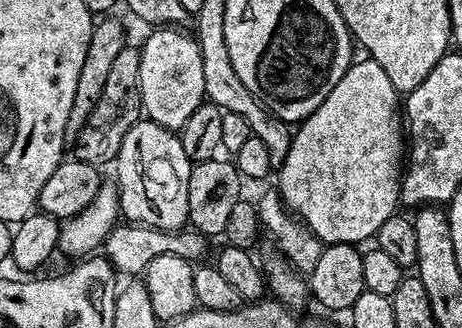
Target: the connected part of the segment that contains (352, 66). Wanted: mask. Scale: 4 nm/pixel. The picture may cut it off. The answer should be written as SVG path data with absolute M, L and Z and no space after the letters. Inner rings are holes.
M363 57L363 62L357 60L351 61L346 67L344 76L338 78L335 86L331 86L330 91L322 96L322 102L315 110L301 123L299 130L293 131L288 156L277 167L276 178L278 174L277 193L280 195L291 214L299 217L305 222L306 227L318 237L324 244L331 243L351 243L362 244L365 238L373 239L377 235L378 229L399 209L402 196L402 175L404 173L404 114L400 109L400 95L392 80L388 80L384 68L376 64L370 57Z

